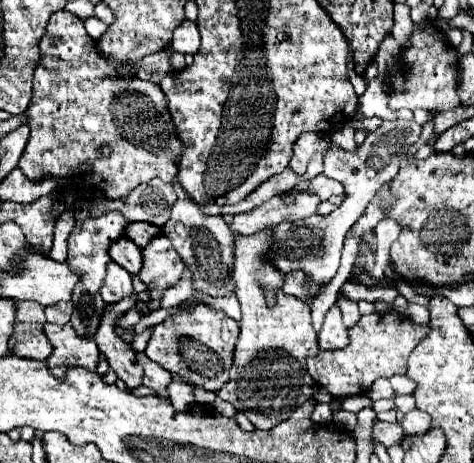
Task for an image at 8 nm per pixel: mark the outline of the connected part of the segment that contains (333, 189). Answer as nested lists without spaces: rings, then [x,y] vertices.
[[[321,173],[321,175],[317,175],[311,181],[309,191],[317,193],[321,199],[329,199],[331,195],[343,195],[345,187],[343,187],[343,183],[339,183],[339,181],[335,181],[335,179],[331,179],[331,177],[327,177],[327,175]]]

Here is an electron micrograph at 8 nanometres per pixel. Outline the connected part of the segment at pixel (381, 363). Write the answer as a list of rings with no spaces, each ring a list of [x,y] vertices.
[[[389,311],[383,315],[371,313],[361,315],[359,323],[349,327],[349,345],[337,351],[319,351],[315,357],[307,359],[307,371],[317,387],[327,389],[335,399],[345,399],[349,395],[367,393],[371,383],[379,377],[403,375],[407,369],[407,357],[413,347],[427,335],[427,327],[417,327],[403,315]]]

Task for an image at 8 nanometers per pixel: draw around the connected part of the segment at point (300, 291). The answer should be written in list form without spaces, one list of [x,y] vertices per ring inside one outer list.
[[[293,271],[287,275],[285,279],[285,293],[287,295],[295,295],[303,301],[309,301],[309,287],[305,283],[305,273],[299,273],[299,271]]]

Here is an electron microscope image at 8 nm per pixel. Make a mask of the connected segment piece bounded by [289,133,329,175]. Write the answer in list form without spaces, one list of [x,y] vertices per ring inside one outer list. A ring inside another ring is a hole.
[[[315,133],[301,135],[301,137],[295,141],[295,151],[293,151],[293,159],[291,159],[289,167],[291,167],[297,175],[303,175],[303,173],[307,171],[309,159],[311,159],[315,153],[325,151],[327,145],[329,145],[329,139],[327,139],[325,135],[315,135]]]

